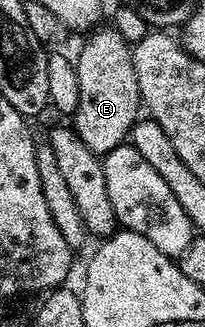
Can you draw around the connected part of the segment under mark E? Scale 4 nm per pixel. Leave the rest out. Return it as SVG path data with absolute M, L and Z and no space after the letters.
M110 24L93 29L87 38L88 43L74 58L78 72L78 108L70 122L76 134L82 136L82 144L90 152L103 156L125 145L132 127L141 117L142 103L130 43Z

